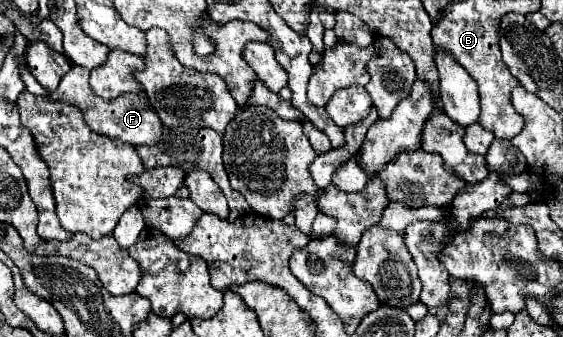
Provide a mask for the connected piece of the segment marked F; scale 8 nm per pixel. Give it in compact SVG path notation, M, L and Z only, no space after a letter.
M71 66L71 70L63 76L59 88L53 94L45 96L45 98L77 106L83 112L87 126L97 134L117 138L117 140L123 140L123 142L133 144L133 146L137 146L137 144L139 146L141 144L155 144L161 138L161 120L155 114L155 110L151 108L147 96L123 94L119 98L113 98L113 100L105 102L103 98L99 98L91 92L91 88L89 88L89 70L83 70L83 66Z

